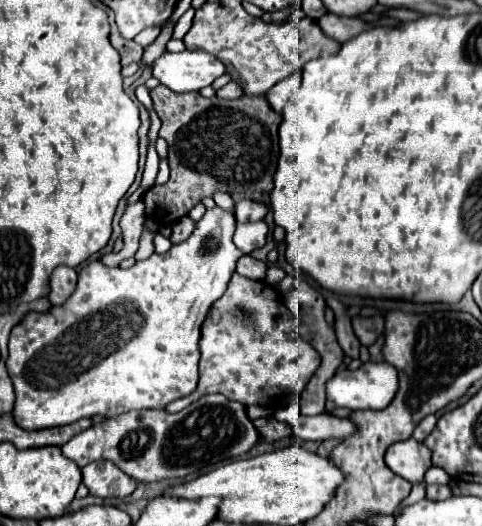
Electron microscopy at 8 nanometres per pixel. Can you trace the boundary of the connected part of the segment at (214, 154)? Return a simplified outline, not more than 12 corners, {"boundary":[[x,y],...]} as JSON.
{"boundary":[[267,96],[151,98],[171,178],[143,196],[175,224],[213,192],[271,192]]}

